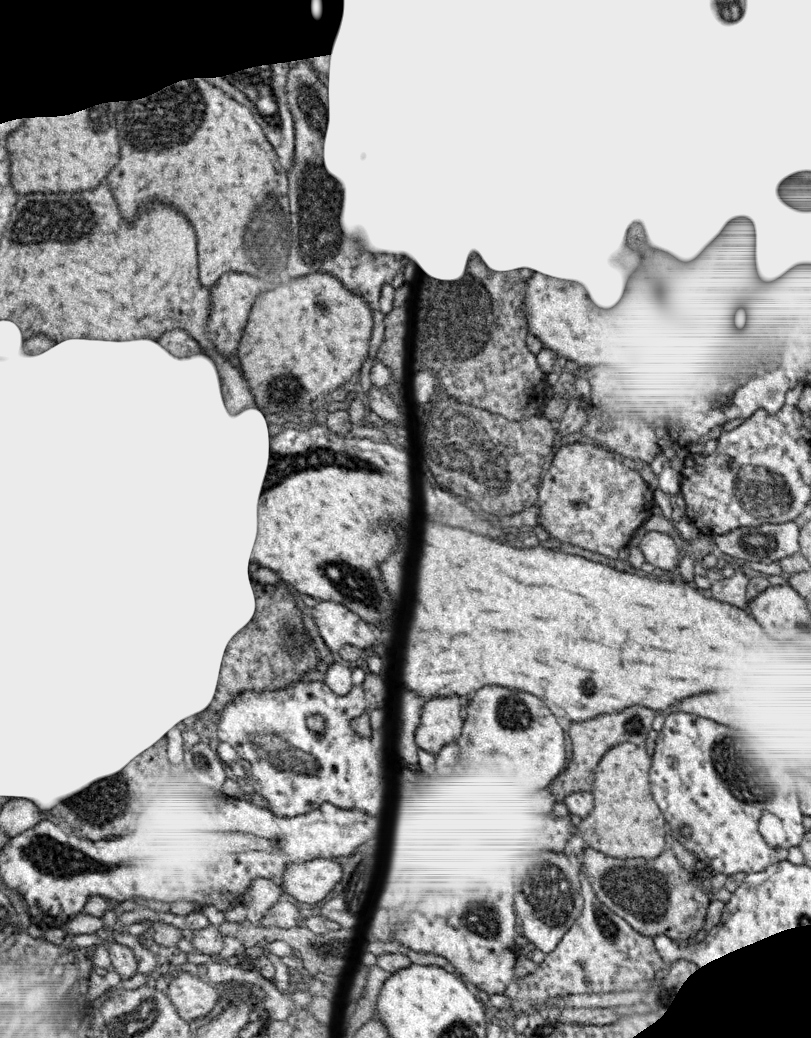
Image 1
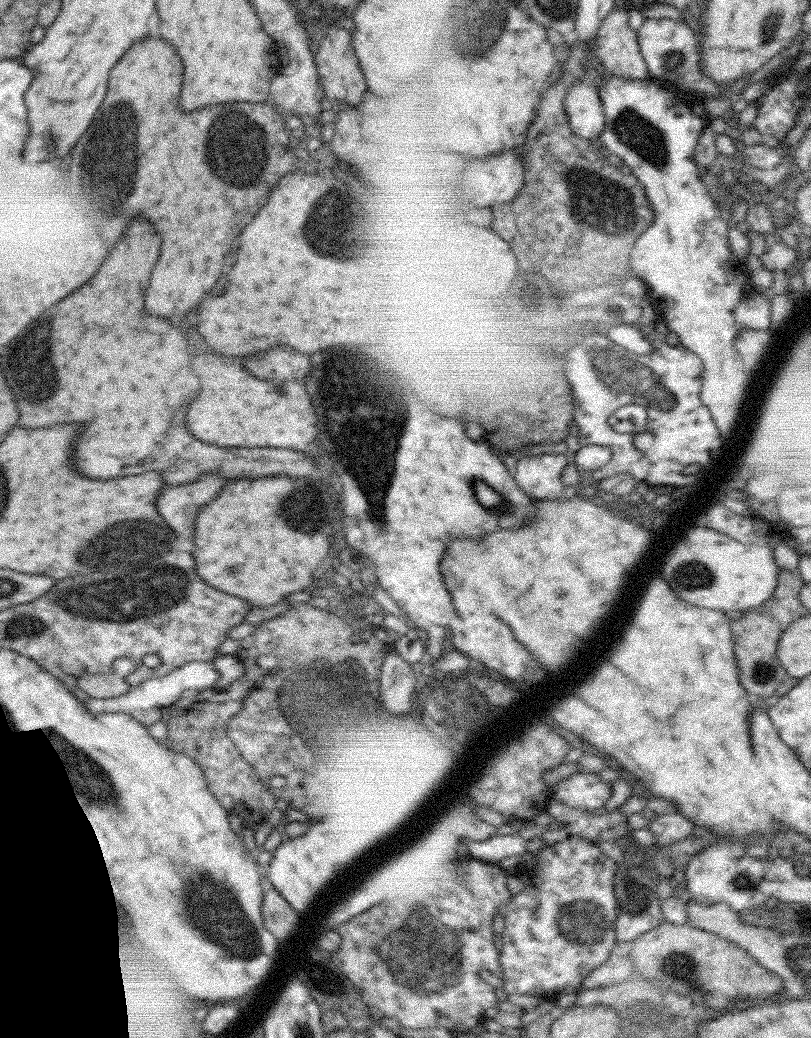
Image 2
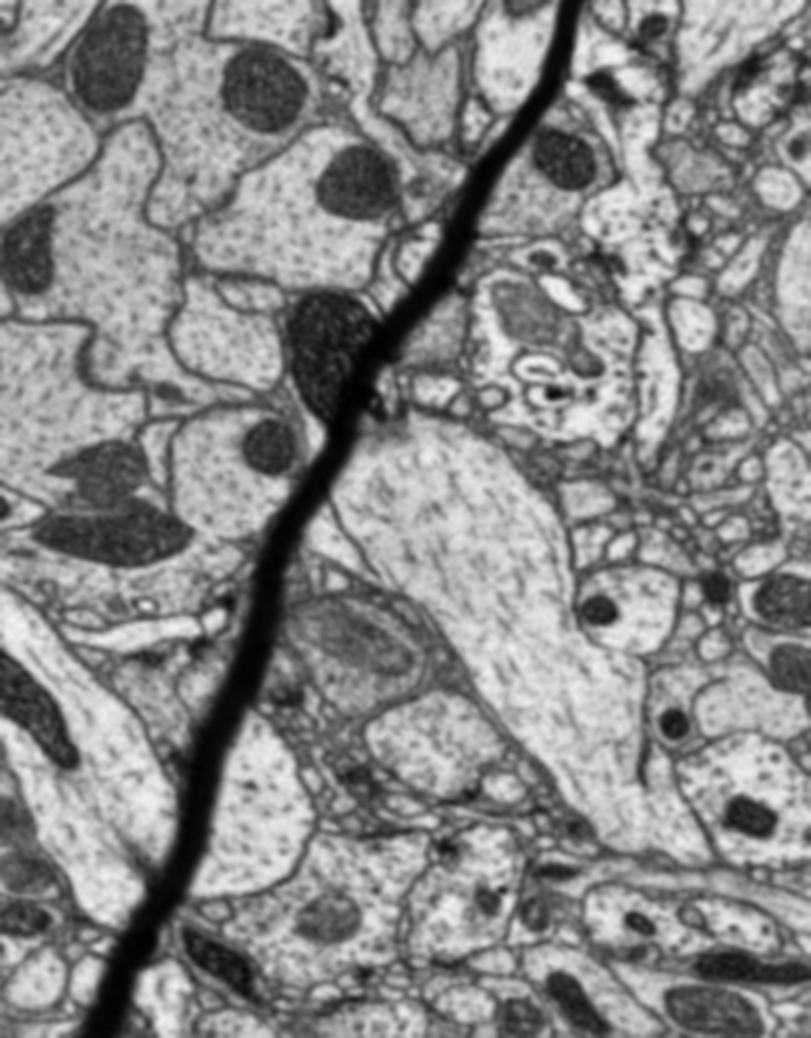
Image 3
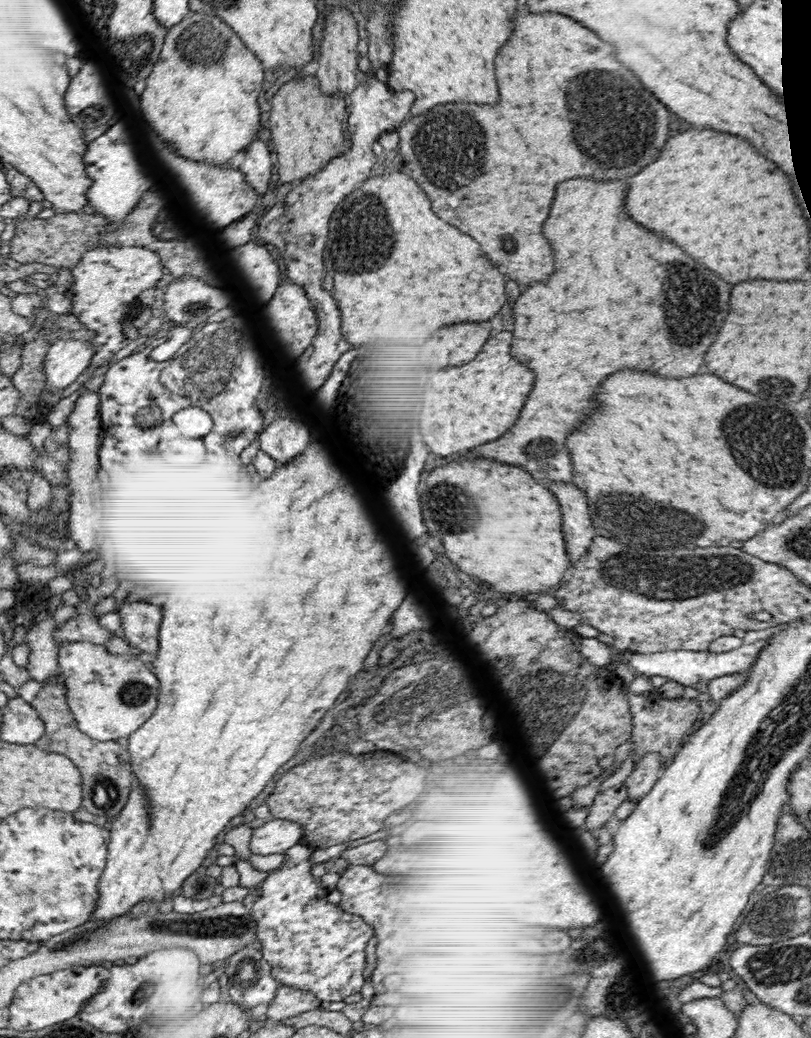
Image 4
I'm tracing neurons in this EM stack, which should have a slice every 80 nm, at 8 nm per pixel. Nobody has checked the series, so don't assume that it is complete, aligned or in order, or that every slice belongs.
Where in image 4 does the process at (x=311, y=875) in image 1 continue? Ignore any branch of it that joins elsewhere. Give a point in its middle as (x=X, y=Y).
(x=69, y=357)

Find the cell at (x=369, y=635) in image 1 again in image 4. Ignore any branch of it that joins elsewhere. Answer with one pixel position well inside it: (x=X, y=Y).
(x=284, y=439)

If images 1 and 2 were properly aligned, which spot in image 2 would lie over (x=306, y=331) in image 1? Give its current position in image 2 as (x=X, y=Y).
(x=254, y=551)

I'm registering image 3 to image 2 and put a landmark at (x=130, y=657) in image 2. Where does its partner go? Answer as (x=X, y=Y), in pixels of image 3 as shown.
(x=125, y=599)

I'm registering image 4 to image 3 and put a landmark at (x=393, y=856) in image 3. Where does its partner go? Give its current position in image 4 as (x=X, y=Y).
(x=381, y=892)

